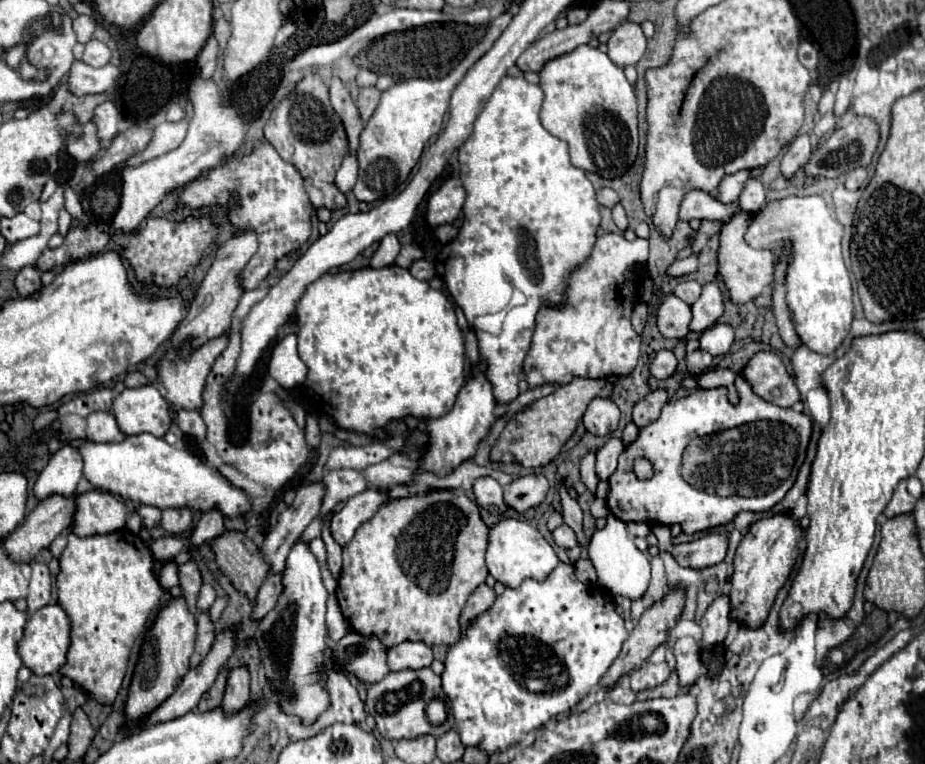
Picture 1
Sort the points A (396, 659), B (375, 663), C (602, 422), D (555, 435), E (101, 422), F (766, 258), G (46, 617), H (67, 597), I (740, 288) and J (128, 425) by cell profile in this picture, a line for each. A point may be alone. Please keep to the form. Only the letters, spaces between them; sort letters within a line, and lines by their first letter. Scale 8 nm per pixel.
A
B
C
D
E
F I
G
H
J

